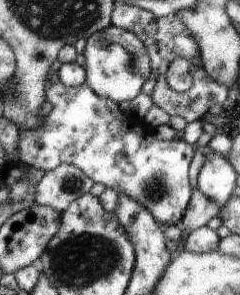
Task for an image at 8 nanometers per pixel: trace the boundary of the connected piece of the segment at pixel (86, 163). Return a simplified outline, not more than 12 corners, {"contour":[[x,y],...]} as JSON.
{"contour":[[51,83],[21,163],[74,165],[179,226],[194,151],[128,126],[86,83]]}

